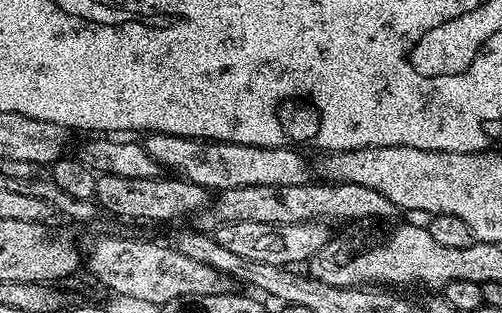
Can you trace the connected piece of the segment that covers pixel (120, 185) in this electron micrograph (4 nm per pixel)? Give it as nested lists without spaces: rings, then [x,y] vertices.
[[[101,174],[96,179],[97,207],[116,218],[125,218],[128,222],[172,222],[175,218],[184,218],[187,214],[195,215],[204,209],[210,201],[209,191],[198,184],[186,182],[175,176],[159,178],[139,178]]]

